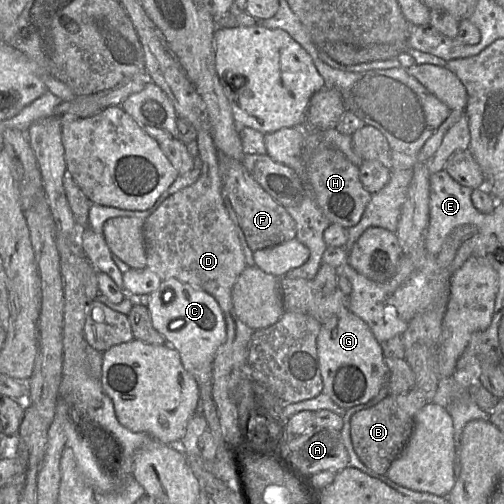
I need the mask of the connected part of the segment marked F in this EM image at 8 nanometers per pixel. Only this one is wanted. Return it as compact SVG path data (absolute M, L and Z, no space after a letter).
M217 153L222 179L223 201L228 198L234 209L249 248L254 252L296 238L296 224L287 209L274 200L248 173L243 161Z

